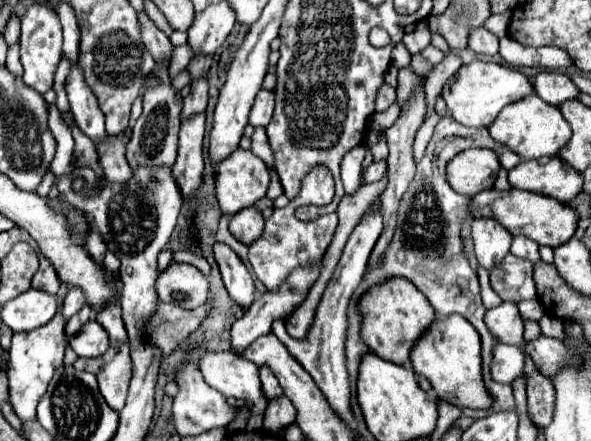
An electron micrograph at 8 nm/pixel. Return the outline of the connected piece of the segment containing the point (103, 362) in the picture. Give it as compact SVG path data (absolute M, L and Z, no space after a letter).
M112 306L112 310L104 310L104 314L98 314L96 320L106 328L106 332L110 332L110 348L100 358L78 358L74 362L74 368L76 370L92 372L98 378L100 394L104 396L104 400L108 402L108 406L112 410L120 412L124 408L124 402L126 402L126 396L128 396L128 384L130 384L130 376L132 376L130 342L128 342L126 328L124 328L124 322L122 322L122 316L120 316L120 306Z

